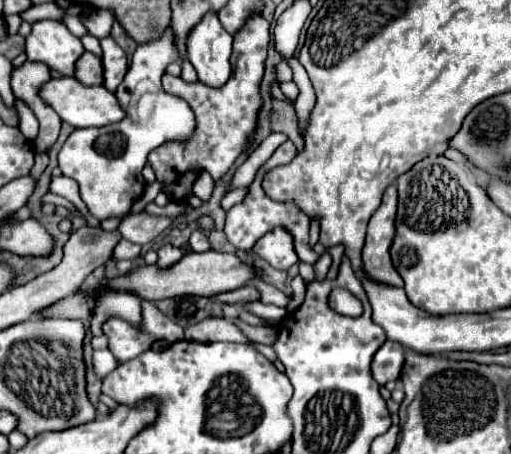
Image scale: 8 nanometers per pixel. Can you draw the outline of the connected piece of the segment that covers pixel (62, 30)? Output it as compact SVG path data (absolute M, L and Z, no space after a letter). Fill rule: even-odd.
M39 20L33 22L31 34L27 36L25 52L29 60L45 62L51 70L73 76L75 62L85 52L85 48L63 22Z

